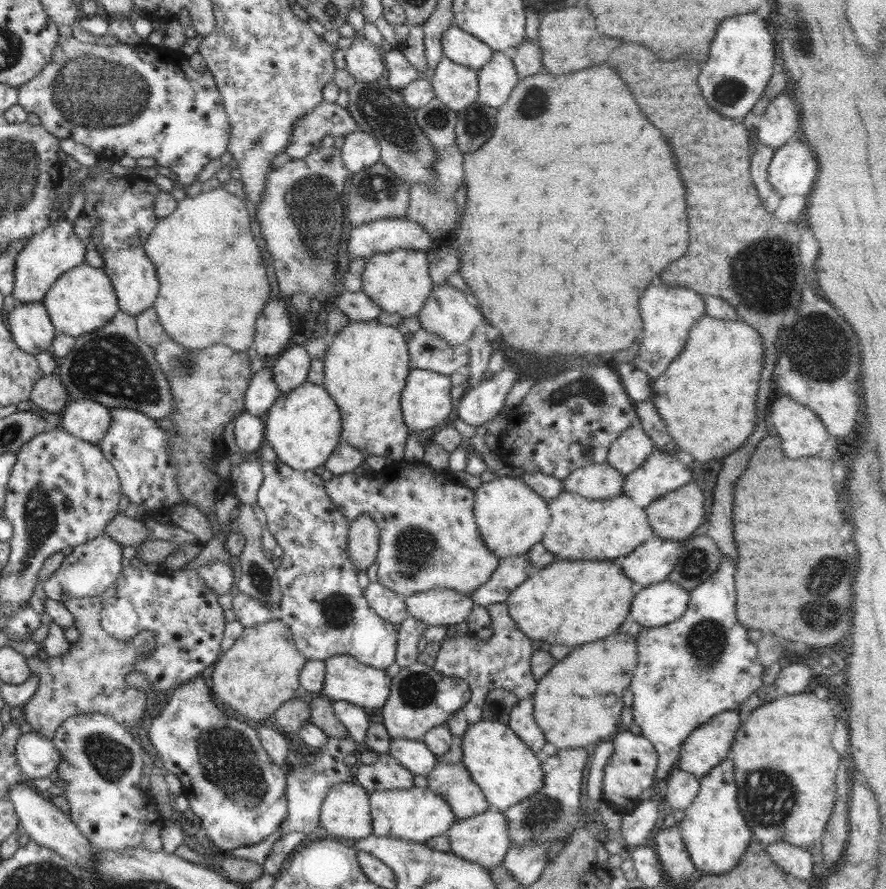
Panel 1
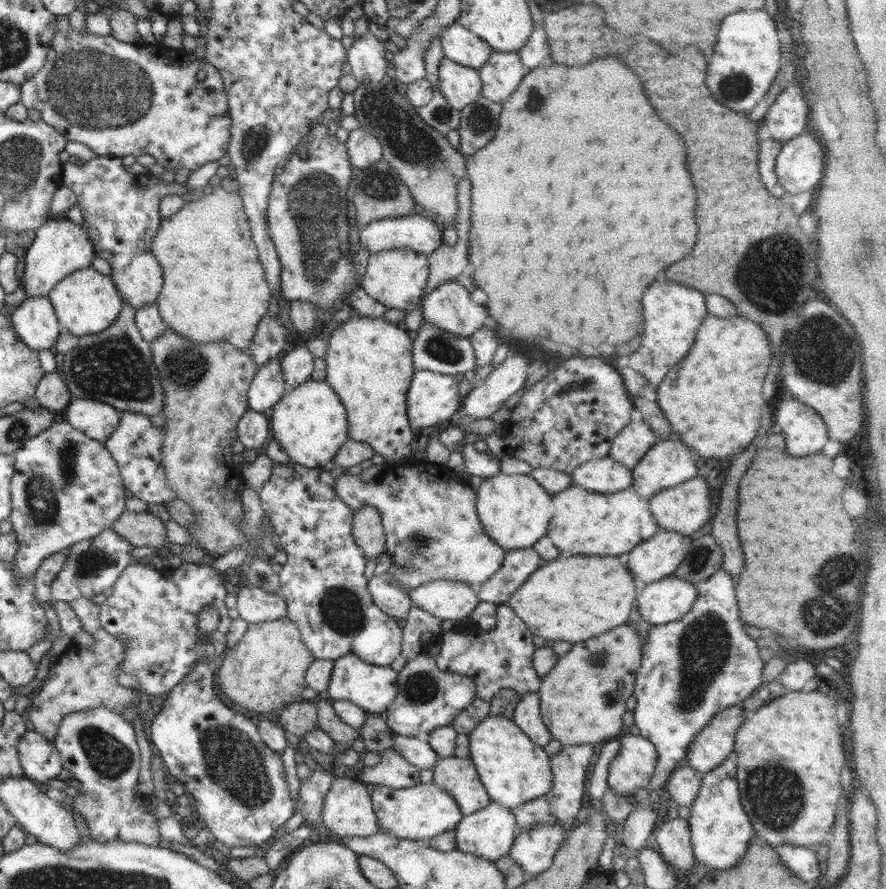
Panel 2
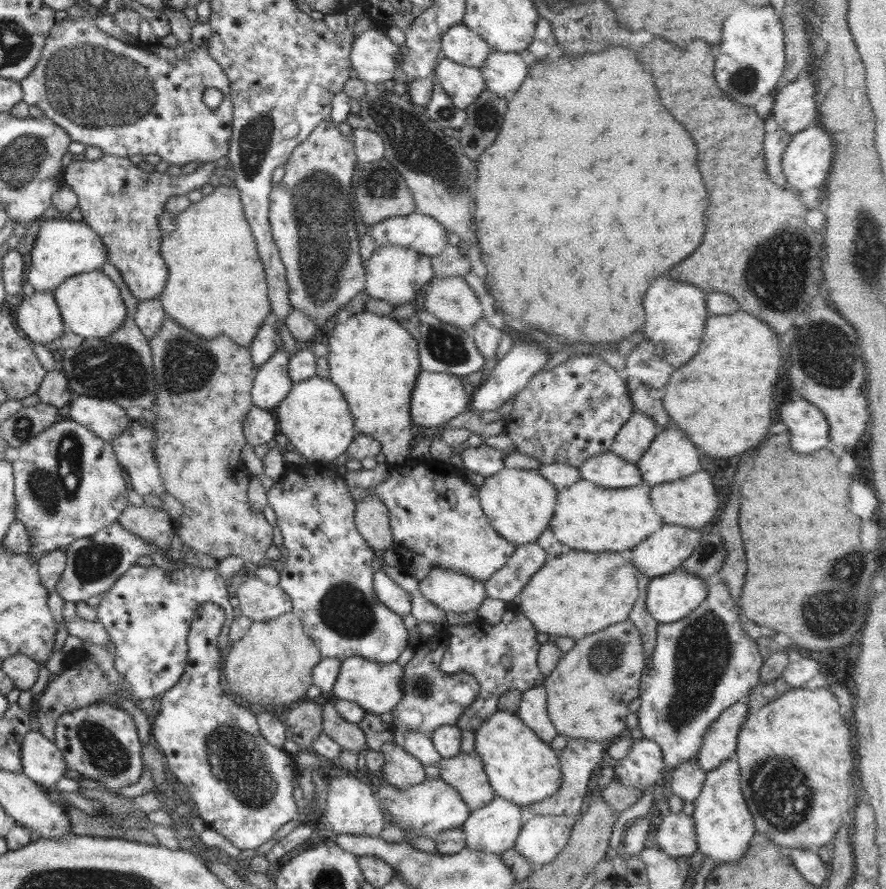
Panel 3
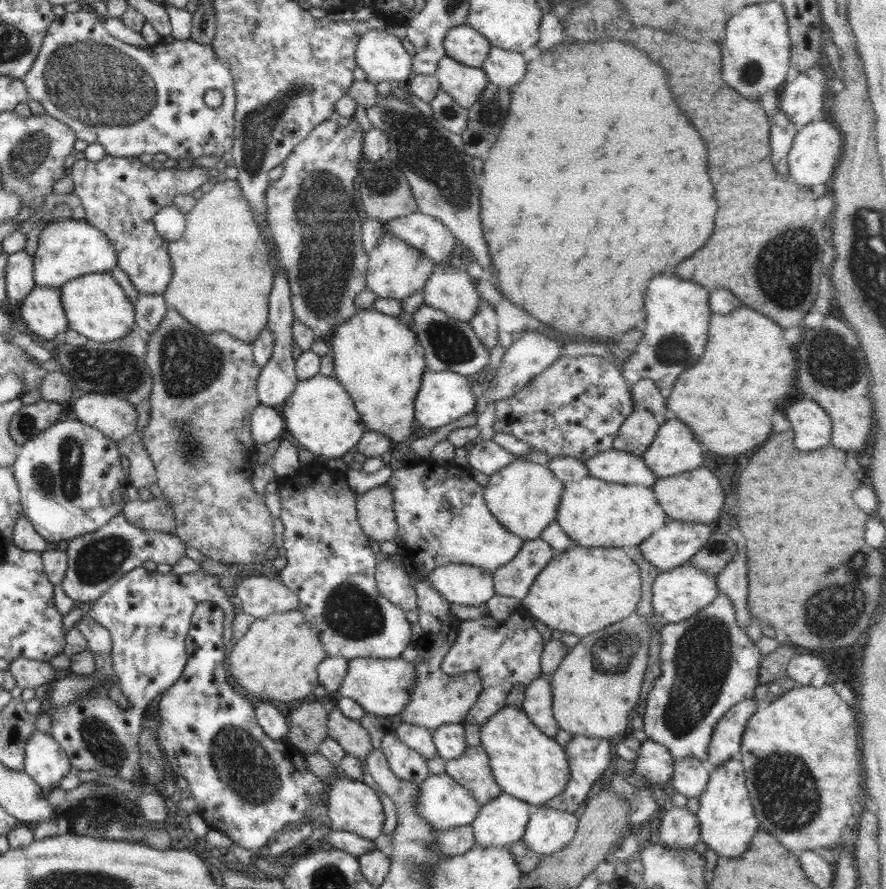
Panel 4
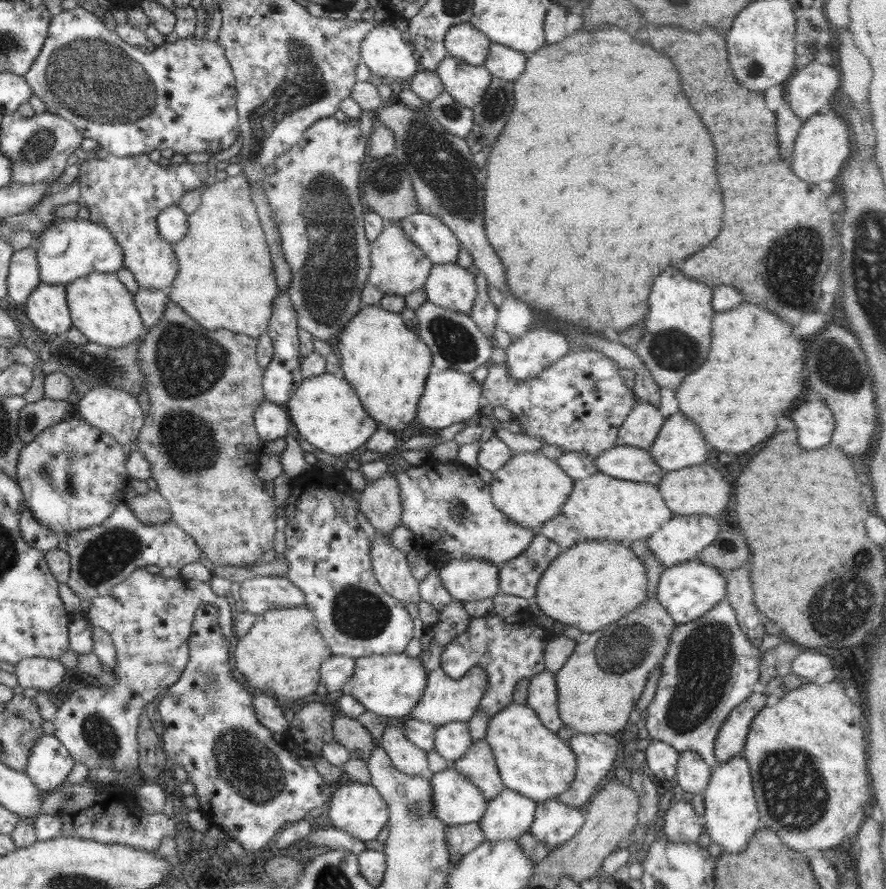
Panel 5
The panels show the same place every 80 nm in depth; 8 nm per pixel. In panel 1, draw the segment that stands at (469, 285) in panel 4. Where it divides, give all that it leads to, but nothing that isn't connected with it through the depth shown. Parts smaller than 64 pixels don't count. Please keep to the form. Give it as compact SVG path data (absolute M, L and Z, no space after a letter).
M444 282L436 286L417 314L421 328L448 344L465 344L474 328L485 320L479 308L466 301L460 289Z

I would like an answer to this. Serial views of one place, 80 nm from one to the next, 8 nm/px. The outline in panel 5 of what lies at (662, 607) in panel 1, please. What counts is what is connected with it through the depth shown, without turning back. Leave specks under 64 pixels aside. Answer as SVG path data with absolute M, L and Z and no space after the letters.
M698 560L686 561L666 567L660 575L656 597L677 624L690 622L706 614L713 606L726 601L728 584L724 572Z

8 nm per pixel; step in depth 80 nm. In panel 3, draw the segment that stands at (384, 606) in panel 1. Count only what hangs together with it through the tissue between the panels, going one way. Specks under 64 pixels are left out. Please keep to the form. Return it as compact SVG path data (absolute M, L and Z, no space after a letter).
M381 568L373 574L373 585L376 598L388 609L402 617L411 613L414 594L402 590Z

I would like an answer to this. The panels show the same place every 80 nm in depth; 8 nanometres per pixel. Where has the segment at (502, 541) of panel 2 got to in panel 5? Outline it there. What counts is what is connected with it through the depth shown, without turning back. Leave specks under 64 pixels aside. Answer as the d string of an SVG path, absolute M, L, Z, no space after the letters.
M538 447L513 454L512 459L493 475L494 480L490 482L492 503L516 525L530 529L536 535L540 534L540 527L546 521L561 514L562 505L568 500L576 484L574 478L560 468L558 460L549 460Z

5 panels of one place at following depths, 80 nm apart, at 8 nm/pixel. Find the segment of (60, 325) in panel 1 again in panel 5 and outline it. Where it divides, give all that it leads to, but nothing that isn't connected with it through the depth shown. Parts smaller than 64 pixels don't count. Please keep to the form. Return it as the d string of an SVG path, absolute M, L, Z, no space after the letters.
M92 273L65 285L71 321L90 342L123 347L142 339L147 332L141 314L133 301L133 294L118 280L115 273Z

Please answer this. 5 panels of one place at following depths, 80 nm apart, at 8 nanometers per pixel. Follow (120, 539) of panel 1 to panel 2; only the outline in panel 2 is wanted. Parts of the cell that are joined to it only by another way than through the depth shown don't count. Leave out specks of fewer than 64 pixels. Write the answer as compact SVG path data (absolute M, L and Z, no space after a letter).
M125 510L111 528L134 547L163 550L168 541L165 525L148 510L142 513Z

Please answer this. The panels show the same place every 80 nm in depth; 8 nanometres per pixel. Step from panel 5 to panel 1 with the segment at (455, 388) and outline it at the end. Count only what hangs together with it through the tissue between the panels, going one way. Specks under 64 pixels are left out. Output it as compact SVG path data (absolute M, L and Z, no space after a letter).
M411 368L400 397L405 425L410 430L428 430L428 428L445 425L446 418L454 406L454 401L450 398L451 388L450 376L438 374L431 370Z

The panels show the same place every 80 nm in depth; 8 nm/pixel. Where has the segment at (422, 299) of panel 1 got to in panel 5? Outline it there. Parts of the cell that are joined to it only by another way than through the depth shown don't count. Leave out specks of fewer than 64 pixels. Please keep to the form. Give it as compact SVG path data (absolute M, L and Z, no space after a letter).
M385 221L382 232L369 245L371 248L369 284L381 290L385 295L392 294L403 297L411 292L420 290L420 288L424 288L433 262L430 262L430 259L424 255L421 248L418 248L406 236L397 221Z

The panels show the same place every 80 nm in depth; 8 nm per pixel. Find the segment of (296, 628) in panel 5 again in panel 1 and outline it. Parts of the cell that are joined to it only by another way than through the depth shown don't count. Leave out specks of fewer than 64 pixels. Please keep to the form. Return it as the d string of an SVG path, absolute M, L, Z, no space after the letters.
M278 618L262 624L244 627L244 632L233 645L220 654L212 670L212 695L230 706L236 716L245 720L264 720L271 718L278 707L295 697L299 674L307 663L291 639L290 627Z

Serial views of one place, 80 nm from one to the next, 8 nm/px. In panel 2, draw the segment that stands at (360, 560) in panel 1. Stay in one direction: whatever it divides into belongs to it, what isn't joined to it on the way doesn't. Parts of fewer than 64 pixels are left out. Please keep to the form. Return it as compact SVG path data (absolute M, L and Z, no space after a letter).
M362 506L353 514L352 537L366 560L375 560L386 548L386 535L379 510Z

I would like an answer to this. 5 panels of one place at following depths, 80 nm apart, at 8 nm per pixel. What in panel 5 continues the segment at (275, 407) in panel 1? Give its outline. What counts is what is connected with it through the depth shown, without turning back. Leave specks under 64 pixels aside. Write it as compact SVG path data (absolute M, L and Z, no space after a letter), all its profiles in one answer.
M327 372L305 378L285 408L294 424L292 429L302 440L335 457L363 450L365 442L380 427L362 408L353 386L342 376L337 377Z

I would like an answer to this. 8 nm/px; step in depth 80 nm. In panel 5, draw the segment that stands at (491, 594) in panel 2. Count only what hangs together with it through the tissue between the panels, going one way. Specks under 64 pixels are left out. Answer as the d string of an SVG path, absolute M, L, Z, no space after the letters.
M541 533L534 535L528 548L516 558L506 561L499 570L501 593L529 599L536 596L538 581L548 565L563 548Z

